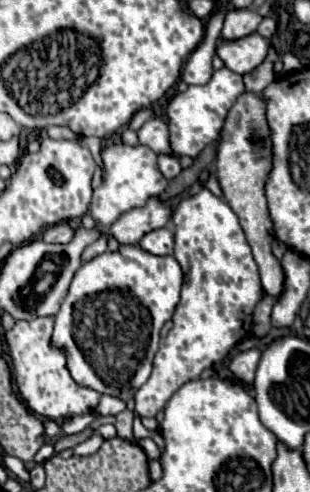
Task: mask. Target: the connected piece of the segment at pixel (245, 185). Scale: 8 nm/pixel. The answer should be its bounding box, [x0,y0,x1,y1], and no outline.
[217,92,285,298]

